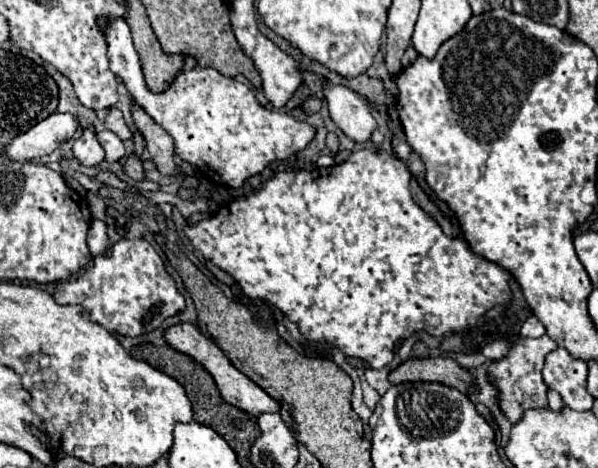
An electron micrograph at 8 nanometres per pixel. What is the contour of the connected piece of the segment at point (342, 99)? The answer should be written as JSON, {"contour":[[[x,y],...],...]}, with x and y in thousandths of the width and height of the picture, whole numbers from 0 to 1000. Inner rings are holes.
{"contour":[[[540,182],[540,203],[547,216],[550,246],[557,263],[590,301],[610,306],[630,276],[624,233],[600,199],[570,182]]]}

